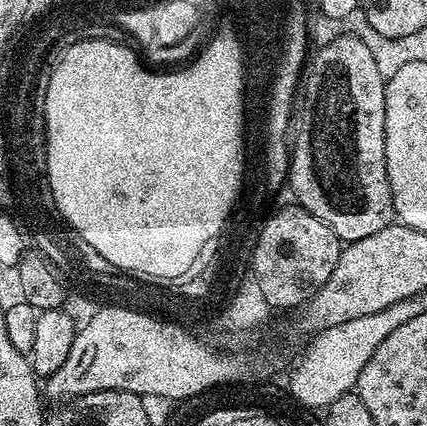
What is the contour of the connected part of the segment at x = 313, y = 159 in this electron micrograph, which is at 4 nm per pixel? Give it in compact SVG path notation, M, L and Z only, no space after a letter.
M337 35L326 51L313 49L309 53L300 79L300 107L296 112L296 127L292 132L292 151L288 187L301 207L307 210L324 226L328 226L343 242L368 238L395 223L392 190L388 182L384 146L384 94L383 79L376 59L364 40L359 36Z

